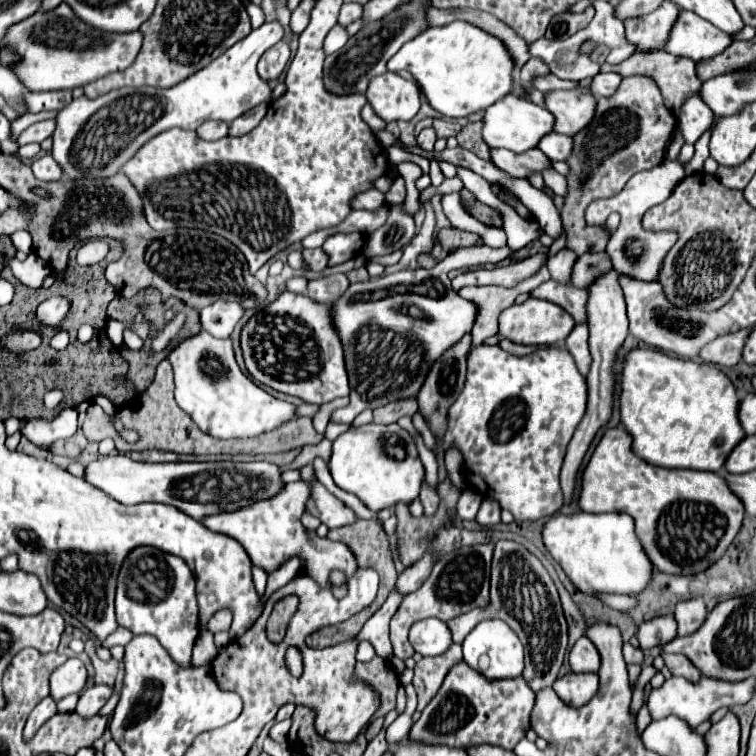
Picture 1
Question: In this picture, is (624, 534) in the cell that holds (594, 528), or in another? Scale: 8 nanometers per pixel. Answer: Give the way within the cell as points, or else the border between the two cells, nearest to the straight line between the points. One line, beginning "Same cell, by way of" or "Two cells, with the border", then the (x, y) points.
Same cell, by way of (622, 532)

